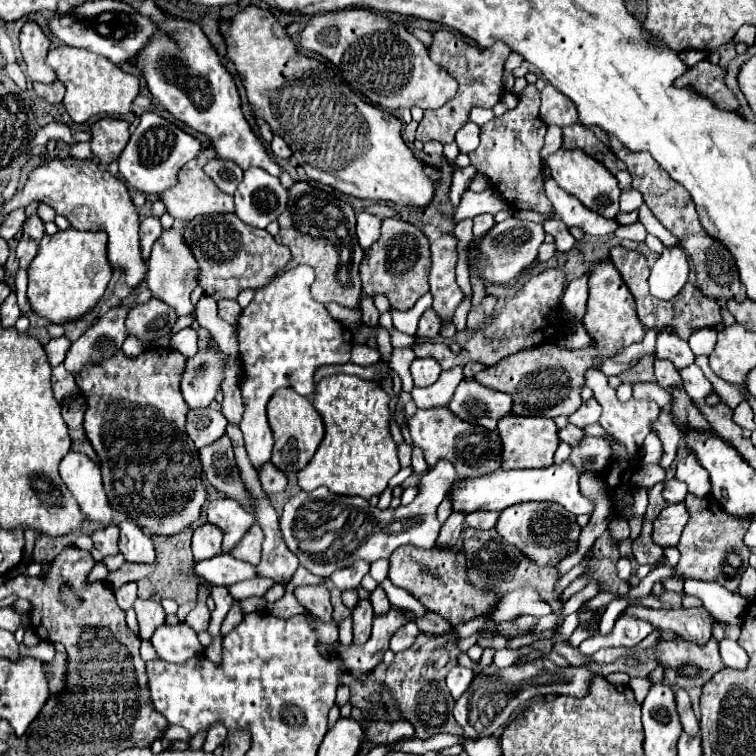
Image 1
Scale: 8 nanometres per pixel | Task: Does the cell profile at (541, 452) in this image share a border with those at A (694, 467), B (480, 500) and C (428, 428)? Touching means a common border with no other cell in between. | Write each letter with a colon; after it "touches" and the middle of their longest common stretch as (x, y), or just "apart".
A: apart
B: touches (525, 468)
C: touches (500, 448)

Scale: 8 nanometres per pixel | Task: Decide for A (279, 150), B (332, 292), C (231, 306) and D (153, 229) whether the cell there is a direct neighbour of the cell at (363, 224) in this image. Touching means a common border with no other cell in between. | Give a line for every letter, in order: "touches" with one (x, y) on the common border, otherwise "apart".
A: apart
B: touches (356, 235)
C: apart
D: apart

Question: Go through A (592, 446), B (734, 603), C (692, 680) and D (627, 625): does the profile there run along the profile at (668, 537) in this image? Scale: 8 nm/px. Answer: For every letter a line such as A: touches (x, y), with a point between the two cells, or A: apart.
A: apart
B: apart
C: apart
D: apart

